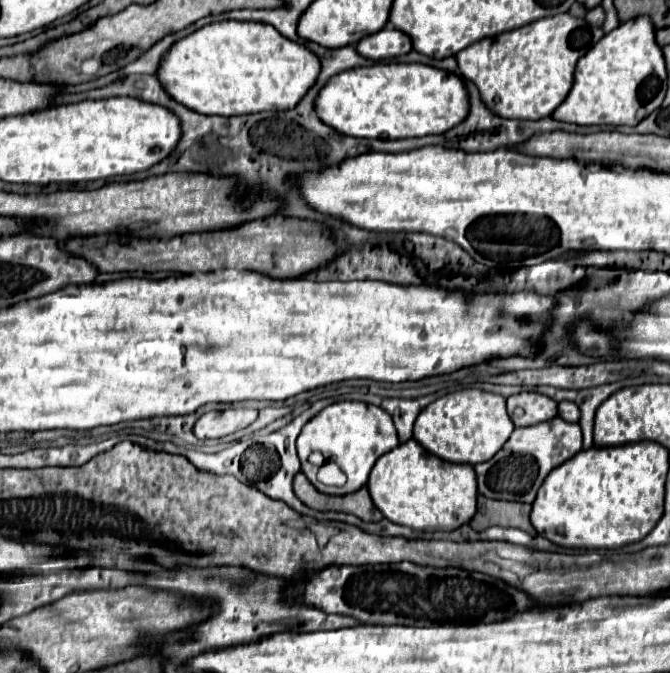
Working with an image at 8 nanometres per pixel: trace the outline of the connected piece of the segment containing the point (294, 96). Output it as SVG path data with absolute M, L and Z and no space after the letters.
M219 21L177 41L165 55L159 79L167 93L189 109L205 115L247 115L261 111L289 111L307 95L319 77L319 59L305 45L285 39L275 27L259 21Z

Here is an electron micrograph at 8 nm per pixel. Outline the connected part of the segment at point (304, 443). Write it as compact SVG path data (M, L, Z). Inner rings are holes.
M337 401L325 409L321 409L301 431L297 437L297 453L301 459L301 471L305 477L317 487L317 491L327 493L327 495L347 495L357 489L361 489L367 483L369 471L375 465L375 461L391 451L397 441L397 431L393 425L391 415L383 411L377 405L361 403L361 401ZM311 451L321 451L327 461L335 461L341 471L347 475L347 483L343 487L327 487L317 481L317 467L313 467L307 457Z

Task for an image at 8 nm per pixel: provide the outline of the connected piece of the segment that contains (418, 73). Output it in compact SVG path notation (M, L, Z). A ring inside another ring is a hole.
M385 63L357 67L335 75L321 89L317 115L327 125L351 137L405 139L439 135L463 123L469 113L465 79L421 63Z

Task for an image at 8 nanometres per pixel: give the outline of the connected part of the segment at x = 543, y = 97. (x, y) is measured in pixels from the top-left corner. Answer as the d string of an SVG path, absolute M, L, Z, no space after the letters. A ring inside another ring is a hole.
M563 13L507 31L495 39L481 39L459 51L457 63L461 75L479 87L483 101L497 115L507 119L543 119L553 115L569 95L577 61L601 37L601 27L593 27L585 19Z

